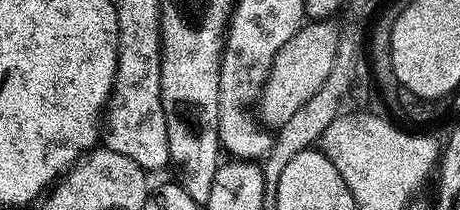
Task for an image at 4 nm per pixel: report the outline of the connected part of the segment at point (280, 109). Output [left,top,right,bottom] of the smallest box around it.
[260,19,340,126]

